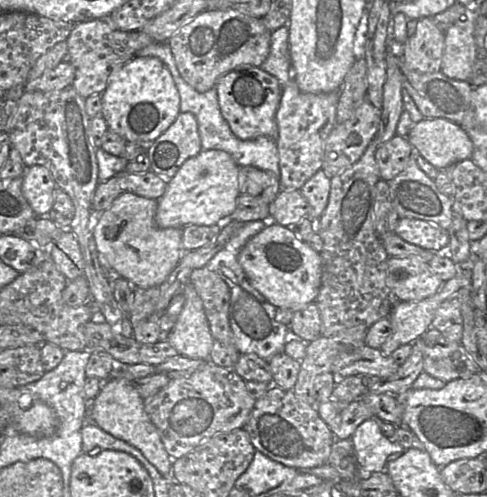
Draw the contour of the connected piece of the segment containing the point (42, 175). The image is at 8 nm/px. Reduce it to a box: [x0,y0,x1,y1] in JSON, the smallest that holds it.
[21,166,56,216]

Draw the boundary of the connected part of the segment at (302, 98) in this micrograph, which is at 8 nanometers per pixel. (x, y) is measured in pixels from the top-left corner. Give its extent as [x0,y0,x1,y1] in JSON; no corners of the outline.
[276,78,339,190]

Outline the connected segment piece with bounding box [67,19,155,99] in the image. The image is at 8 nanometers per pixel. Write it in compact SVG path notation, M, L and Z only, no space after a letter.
M95 19L74 24L67 38L68 62L75 68L72 87L83 98L102 94L111 75L137 56L137 52L155 41L141 30L122 31L113 29L108 22Z

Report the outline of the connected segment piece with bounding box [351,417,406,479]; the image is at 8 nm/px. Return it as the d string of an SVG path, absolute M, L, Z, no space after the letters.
M374 417L367 419L351 437L357 459L358 479L367 479L375 472L385 471L389 461L399 458L406 451L383 435L379 421L382 420Z

